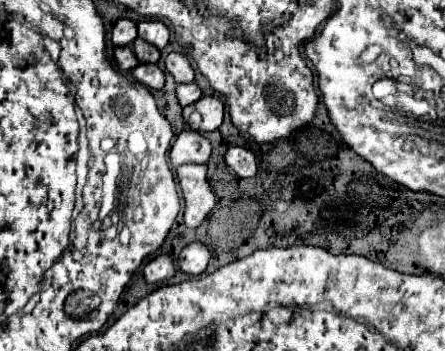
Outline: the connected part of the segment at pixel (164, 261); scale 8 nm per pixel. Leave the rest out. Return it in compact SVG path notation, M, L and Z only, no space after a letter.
M157 255L153 257L145 269L143 269L143 275L149 283L163 283L167 279L171 279L175 275L175 263L173 263L173 257L171 255Z

